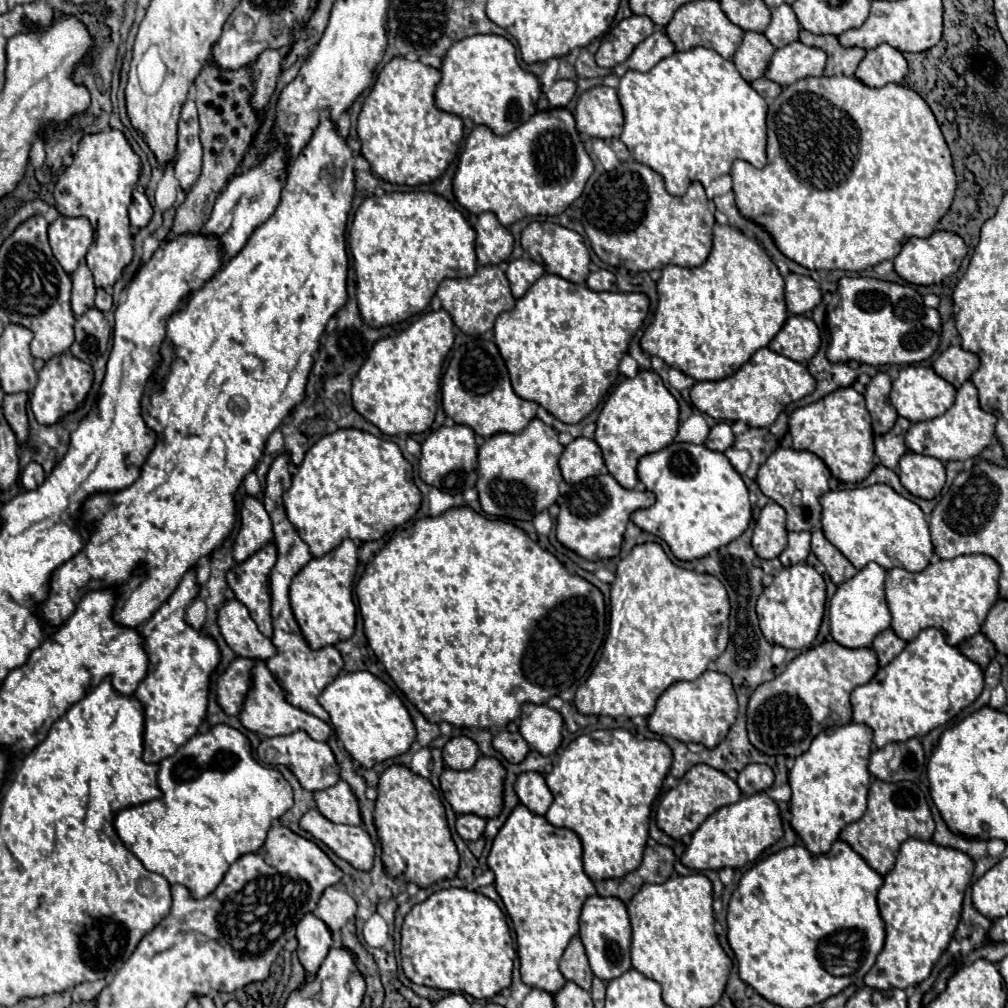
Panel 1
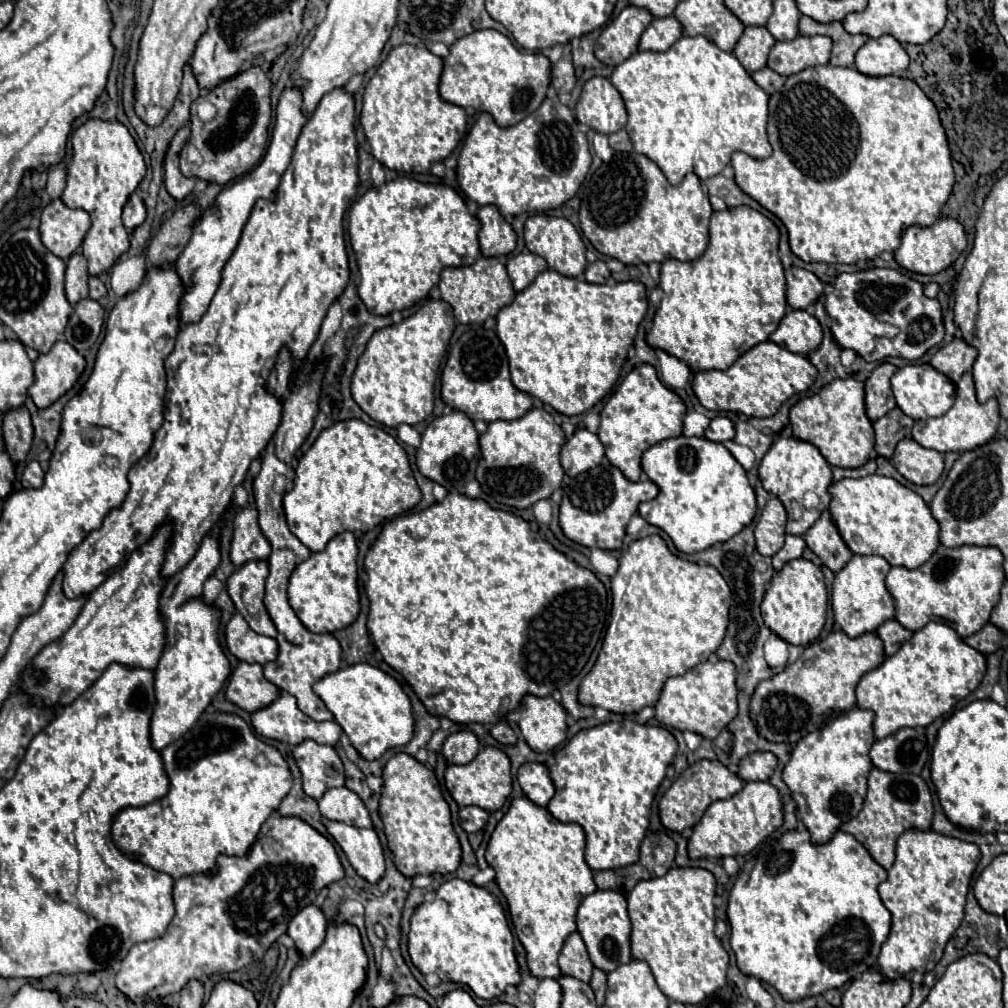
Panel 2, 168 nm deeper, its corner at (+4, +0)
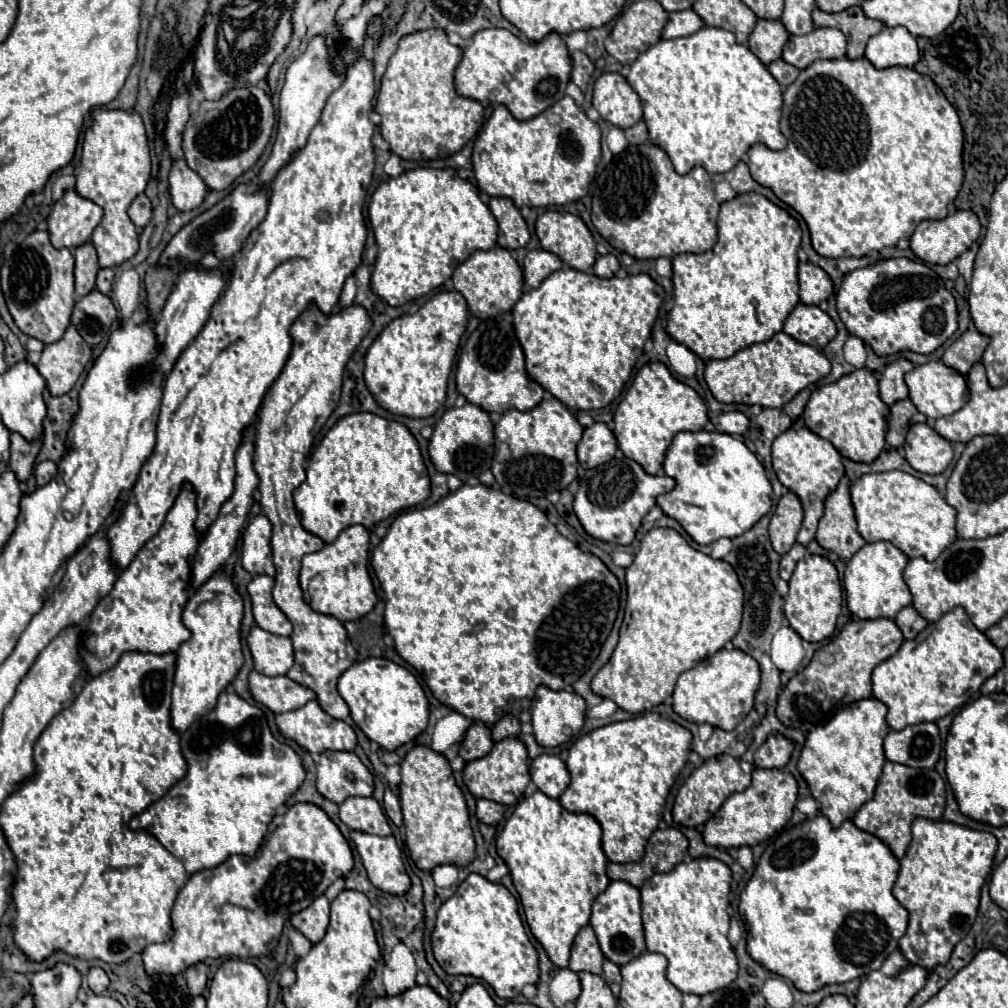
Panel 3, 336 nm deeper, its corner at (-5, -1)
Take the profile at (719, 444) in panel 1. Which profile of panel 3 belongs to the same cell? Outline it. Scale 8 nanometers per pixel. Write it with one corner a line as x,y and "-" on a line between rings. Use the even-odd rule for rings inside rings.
725,412
717,418
717,432
731,434
731,436
741,436
749,428
749,420
741,412

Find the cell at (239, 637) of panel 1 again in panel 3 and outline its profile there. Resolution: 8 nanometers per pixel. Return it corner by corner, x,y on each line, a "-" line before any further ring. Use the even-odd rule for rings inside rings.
253,626
247,636
247,646
251,650
255,670
267,676
287,674
293,666
293,646
285,636
275,636
259,626

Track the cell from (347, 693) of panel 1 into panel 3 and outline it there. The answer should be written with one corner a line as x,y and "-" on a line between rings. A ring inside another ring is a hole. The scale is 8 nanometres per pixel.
367,658
353,664
341,674
337,690
347,702
353,722
371,742
377,742
387,752
411,742
427,728
429,704
423,688
409,670
385,658

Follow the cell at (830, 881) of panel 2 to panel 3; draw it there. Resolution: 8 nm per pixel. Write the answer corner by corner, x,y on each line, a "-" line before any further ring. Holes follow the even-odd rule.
819,814
813,820
805,820
805,822
797,824
797,826
781,832
765,848
759,864
755,866
755,872
753,872
751,880
747,882
745,890
741,892
739,914
741,914
741,918
745,922
745,930
747,930
747,954
755,962
759,962
763,968
767,968
769,972
791,980
795,984
795,988
801,990
801,992
817,992
827,984
843,984
843,982
849,982
849,980
855,980
855,978
863,978
873,970
879,970
881,964
885,962
885,958
897,948
899,938
907,930
907,910
903,910
903,906
891,894
891,888
893,888
893,882
897,880
897,874
899,874
899,860
893,856
893,852
877,836
859,830
851,820
843,822
839,828
833,830
829,820

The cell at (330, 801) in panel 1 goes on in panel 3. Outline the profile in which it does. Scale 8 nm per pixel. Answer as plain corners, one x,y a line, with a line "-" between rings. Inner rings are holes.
349,796
339,804
339,818
345,826
359,832
369,832
377,836
389,836
391,828
381,806
373,798

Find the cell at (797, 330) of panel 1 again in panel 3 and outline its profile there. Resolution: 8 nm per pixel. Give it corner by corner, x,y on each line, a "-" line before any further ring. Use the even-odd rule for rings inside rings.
797,304
787,316
783,332
801,344
813,348
825,348
837,334
835,322
817,306

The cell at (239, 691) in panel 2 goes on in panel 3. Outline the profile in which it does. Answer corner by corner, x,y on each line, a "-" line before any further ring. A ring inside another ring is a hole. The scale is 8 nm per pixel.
257,670
249,672
249,692
273,714
301,708
305,702
315,698
315,692
295,684
287,676
265,676

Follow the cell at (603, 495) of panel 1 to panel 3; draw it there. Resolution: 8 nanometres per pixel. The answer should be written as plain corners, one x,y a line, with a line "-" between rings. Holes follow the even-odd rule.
617,456
593,470
585,470
583,478
579,480
573,510
591,538
611,544
631,544
643,516
655,506
655,498
659,494
671,492
673,486
673,478
665,474
649,476
637,462
625,456

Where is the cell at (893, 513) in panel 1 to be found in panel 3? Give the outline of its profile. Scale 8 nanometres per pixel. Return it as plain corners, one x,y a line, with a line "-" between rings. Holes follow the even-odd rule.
891,470
881,474
863,474
851,484
851,502
857,518
857,530
867,544
885,540
895,544
907,558
925,558
933,562
955,538
955,510
943,500
937,488
923,480

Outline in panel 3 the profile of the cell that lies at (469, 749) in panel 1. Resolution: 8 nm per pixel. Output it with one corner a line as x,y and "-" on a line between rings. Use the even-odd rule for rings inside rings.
473,724
473,726
469,726
469,730
459,746
459,756
465,762
471,762
471,760
483,758
491,748
493,748
491,730
483,724

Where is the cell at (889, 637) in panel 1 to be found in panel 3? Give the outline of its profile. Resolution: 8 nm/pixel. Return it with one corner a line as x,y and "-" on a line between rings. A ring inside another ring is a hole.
907,606
905,610
901,610
901,612
895,616
895,624
897,624
897,628
903,632
905,640
913,640
913,638
927,626
927,622
915,612
913,606

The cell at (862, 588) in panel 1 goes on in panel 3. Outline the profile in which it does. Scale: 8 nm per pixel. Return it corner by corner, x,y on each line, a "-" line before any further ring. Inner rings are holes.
891,542
865,544
849,562
843,576
843,586
847,594
847,606
853,618
875,620
875,618
895,618
899,610
911,604
911,592
903,582
903,570
909,558
895,548

